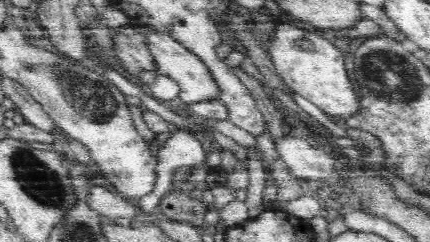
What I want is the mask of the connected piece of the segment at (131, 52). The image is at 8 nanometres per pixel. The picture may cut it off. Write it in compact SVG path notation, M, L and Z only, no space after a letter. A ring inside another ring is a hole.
M143 27L144 36L139 36L133 28L123 28L119 34L115 34L115 46L113 52L121 58L121 62L127 66L127 70L131 74L139 74L145 70L156 70L155 57L149 49L147 42L148 36L145 34L145 27Z

